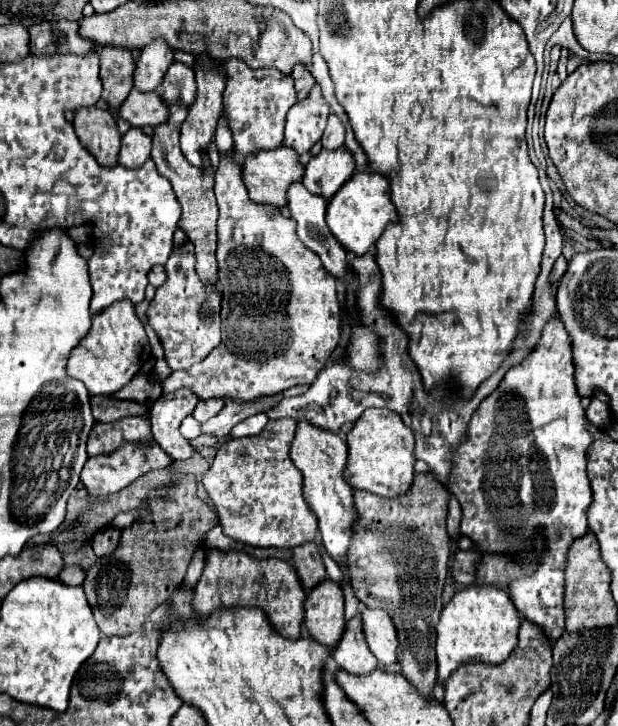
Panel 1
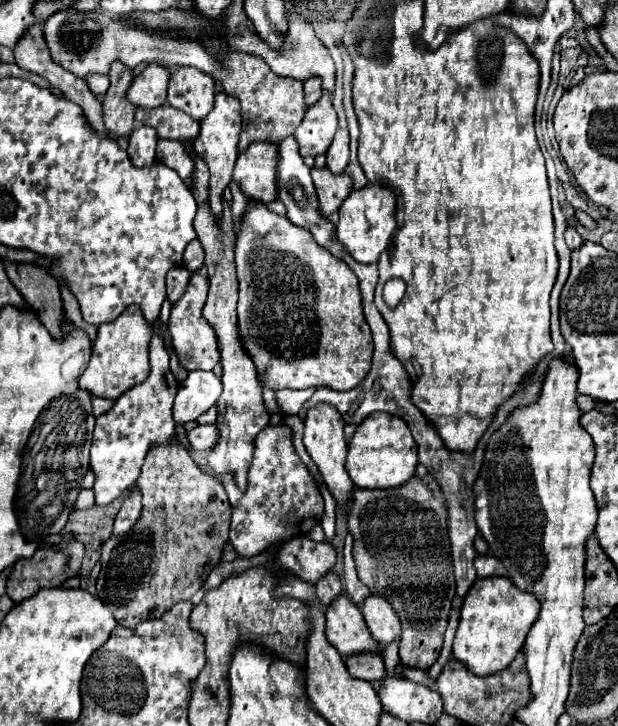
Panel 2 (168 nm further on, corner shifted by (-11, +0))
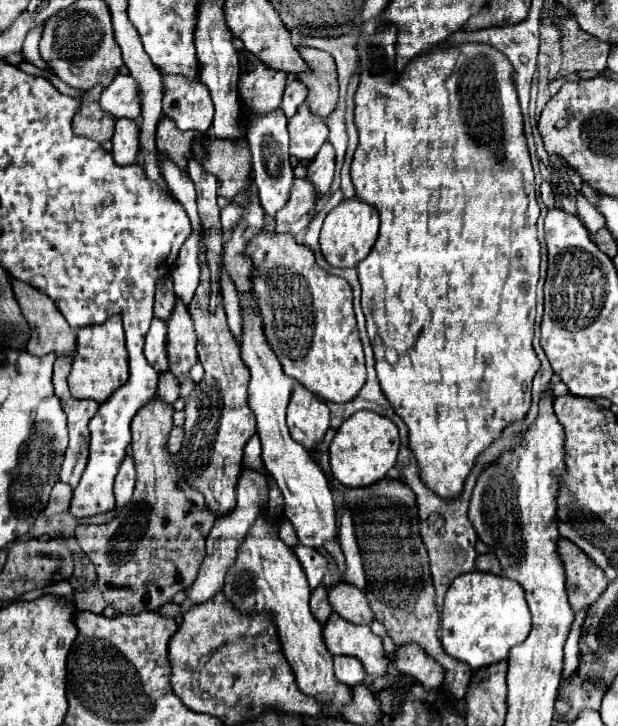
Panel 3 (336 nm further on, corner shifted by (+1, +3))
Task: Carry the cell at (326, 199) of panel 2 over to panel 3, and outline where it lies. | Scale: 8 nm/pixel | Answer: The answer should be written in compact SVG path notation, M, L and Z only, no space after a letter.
M296 178L288 204L276 214L276 232L298 236L314 218L318 200L312 182L308 182L308 178Z

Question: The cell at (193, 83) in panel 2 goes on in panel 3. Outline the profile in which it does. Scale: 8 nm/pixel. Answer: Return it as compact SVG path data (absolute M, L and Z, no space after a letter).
M164 74L162 82L164 82L164 100L162 100L164 116L172 118L180 130L208 132L212 126L212 118L214 118L214 106L212 106L208 88L200 80L188 82L188 78L180 78L174 74L172 76Z

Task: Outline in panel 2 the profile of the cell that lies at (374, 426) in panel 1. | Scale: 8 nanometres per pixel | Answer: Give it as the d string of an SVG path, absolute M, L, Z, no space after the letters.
M376 411L372 417L366 417L348 443L346 471L354 485L360 489L390 489L402 485L414 475L416 465L418 453L408 425L388 413Z

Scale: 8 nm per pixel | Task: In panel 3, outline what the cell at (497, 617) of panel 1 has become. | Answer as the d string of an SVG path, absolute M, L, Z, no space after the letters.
M468 572L456 578L446 592L442 620L442 646L444 650L468 664L474 672L492 666L508 656L508 650L530 634L530 610L524 598L524 588L506 578L486 572Z

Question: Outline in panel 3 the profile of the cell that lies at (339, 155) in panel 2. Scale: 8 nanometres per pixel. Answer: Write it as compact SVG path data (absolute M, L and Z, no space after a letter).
M326 142L320 148L320 154L308 164L308 180L316 186L318 196L324 196L330 190L334 178L334 148L330 142Z

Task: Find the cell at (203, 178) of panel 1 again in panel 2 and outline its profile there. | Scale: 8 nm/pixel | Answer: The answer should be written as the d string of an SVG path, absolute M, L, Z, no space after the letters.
M196 157L196 171L194 171L194 199L198 203L198 213L194 217L194 229L198 235L198 241L204 247L204 265L208 271L208 281L210 281L210 291L208 291L208 301L204 305L204 319L212 325L218 337L218 349L220 349L220 363L222 363L222 395L216 401L218 409L218 439L214 443L212 453L208 453L206 461L208 467L216 477L224 473L232 473L236 485L240 491L246 487L246 473L248 465L254 455L254 439L256 435L268 425L270 413L264 407L262 401L262 385L258 381L258 371L250 355L244 351L240 335L238 335L238 319L236 319L236 303L238 303L238 279L236 279L236 265L234 265L234 221L230 215L230 207L224 207L222 219L216 221L210 213L208 205L208 167L204 161Z

